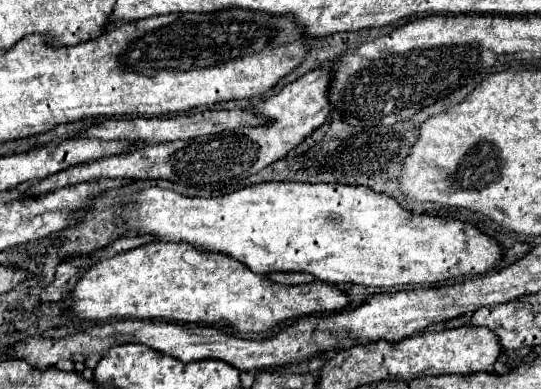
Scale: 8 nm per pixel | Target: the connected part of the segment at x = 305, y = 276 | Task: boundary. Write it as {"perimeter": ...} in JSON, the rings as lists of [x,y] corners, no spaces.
{"perimeter":[[[270,273],[268,275],[270,279],[274,279],[276,283],[282,283],[282,285],[298,285],[298,283],[310,283],[314,281],[316,277],[310,275],[310,273]]]}

